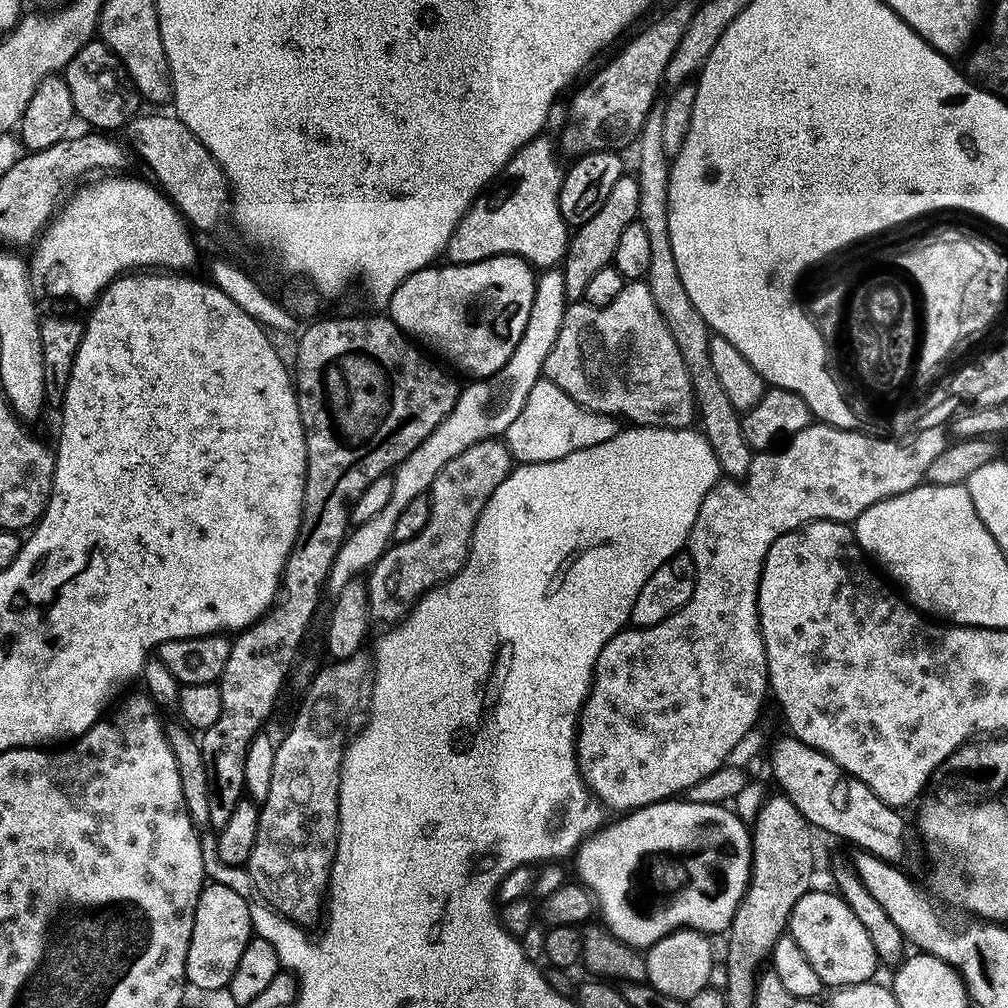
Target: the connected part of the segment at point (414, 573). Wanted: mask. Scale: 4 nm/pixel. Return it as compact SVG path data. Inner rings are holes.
M493 438L470 446L470 450L462 450L462 454L450 458L450 462L446 462L446 466L438 470L438 478L434 478L430 489L430 518L426 518L426 526L422 526L422 530L418 530L418 534L410 538L410 542L393 543L367 573L368 614L375 623L377 620L378 623L384 624L383 626L399 624L424 593L459 574L464 563L468 561L468 547L472 545L476 523L490 494L498 490L498 486L508 477L513 467L514 461L507 444L503 439Z

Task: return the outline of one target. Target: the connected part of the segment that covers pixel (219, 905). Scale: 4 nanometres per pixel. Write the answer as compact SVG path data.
M205 883L200 892L198 906L194 914L194 930L186 954L186 980L204 990L227 988L242 950L246 950L249 940L253 939L252 919L248 909L249 897L230 890L230 886Z

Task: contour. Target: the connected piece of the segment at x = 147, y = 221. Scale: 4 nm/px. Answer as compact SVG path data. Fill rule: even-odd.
M108 174L92 182L97 184L89 183L84 186L89 188L81 187L71 197L73 200L69 204L67 201L59 209L58 215L34 245L36 253L32 260L30 256L33 285L39 291L41 288L48 296L69 296L70 299L88 306L99 300L101 292L116 277L133 270L191 269L188 267L196 260L196 244L192 241L193 233L189 225L163 191L155 183L145 180L131 180L128 174Z

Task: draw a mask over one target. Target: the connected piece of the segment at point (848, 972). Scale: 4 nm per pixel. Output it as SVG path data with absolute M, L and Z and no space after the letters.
M810 890L798 902L792 911L792 917L788 923L788 932L802 946L806 959L818 978L829 989L835 990L844 987L852 987L858 983L866 983L876 976L878 961L874 942L870 942L870 934L866 934L866 926L858 922L854 910L846 906L846 902L835 891L816 892Z

